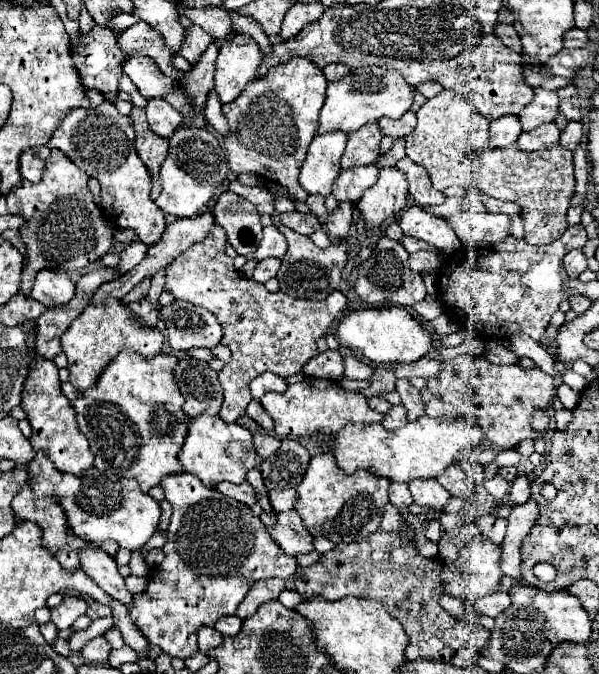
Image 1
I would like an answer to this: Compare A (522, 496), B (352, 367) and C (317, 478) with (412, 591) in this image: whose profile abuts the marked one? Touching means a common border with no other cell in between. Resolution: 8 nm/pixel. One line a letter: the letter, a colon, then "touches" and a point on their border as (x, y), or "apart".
A: apart
B: apart
C: touches (358, 541)

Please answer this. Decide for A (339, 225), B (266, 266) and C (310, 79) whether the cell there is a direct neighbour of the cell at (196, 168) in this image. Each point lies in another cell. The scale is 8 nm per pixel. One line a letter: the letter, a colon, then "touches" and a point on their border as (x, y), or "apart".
A: apart
B: apart
C: touches (226, 158)

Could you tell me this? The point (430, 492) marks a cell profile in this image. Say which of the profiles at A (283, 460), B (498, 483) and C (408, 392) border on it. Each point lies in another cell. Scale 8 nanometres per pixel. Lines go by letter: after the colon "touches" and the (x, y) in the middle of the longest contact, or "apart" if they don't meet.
A: apart
B: apart
C: apart

